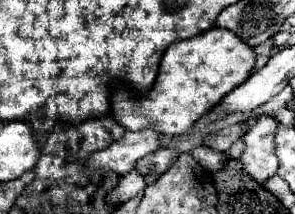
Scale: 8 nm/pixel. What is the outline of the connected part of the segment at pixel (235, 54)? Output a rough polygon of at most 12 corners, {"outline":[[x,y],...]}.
{"outline":[[213,27],[167,47],[147,95],[113,93],[127,131],[183,135],[257,53]]}

